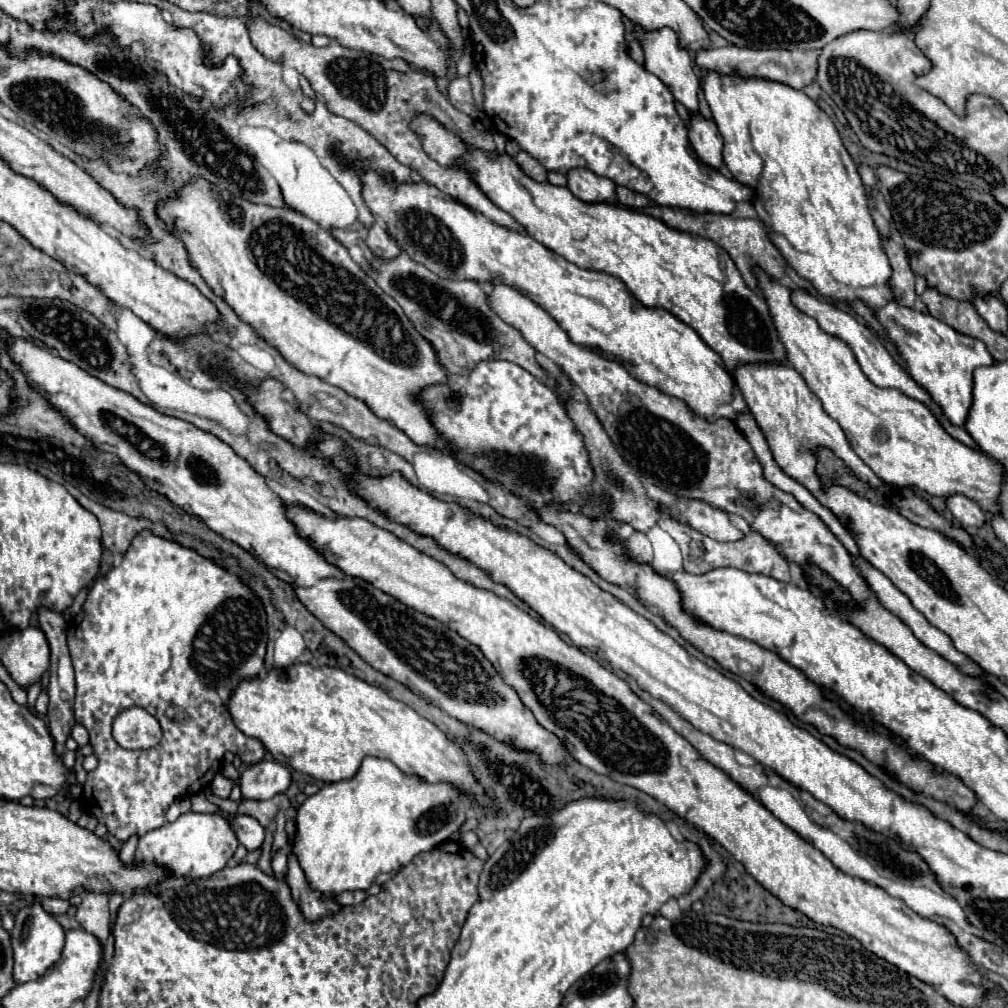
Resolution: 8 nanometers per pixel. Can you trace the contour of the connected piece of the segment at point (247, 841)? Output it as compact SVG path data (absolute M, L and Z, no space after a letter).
M234 814L234 820L230 822L238 842L242 842L248 850L258 850L264 842L264 828L260 826L260 822L252 816L242 816L242 814Z

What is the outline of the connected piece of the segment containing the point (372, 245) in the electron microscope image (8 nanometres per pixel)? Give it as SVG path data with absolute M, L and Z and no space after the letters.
M376 222L372 228L368 228L366 244L378 258L384 258L384 260L392 260L392 258L400 256L400 252L402 252L398 248L398 242L394 238L390 238L390 234L382 222Z

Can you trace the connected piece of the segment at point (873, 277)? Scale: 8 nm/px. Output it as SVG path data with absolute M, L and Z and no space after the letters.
M708 72L704 80L704 98L724 138L726 168L736 182L752 188L752 204L758 218L768 228L774 246L798 276L808 280L818 294L834 304L862 300L870 310L880 310L890 300L896 300L890 288L892 268L870 216L866 188L832 118L802 90L788 88L786 84L772 84L770 80L740 80L740 76L724 80L724 76L712 76L712 72Z

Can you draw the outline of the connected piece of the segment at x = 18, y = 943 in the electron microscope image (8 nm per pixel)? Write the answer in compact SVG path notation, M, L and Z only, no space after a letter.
M40 904L26 906L16 914L16 926L10 932L10 936L14 948L14 980L18 984L38 980L40 976L44 976L44 972L56 964L64 948L64 928Z

